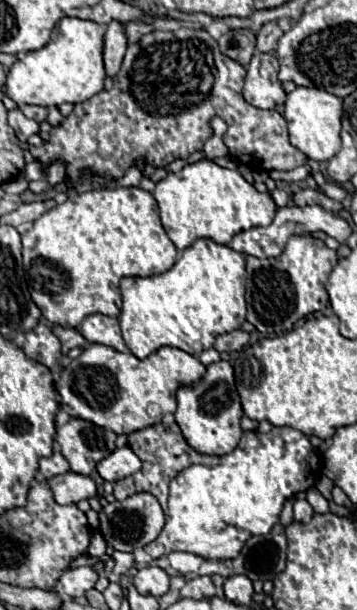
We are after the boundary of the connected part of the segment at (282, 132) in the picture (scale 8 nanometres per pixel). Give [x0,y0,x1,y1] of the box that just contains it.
[29,27,307,179]

